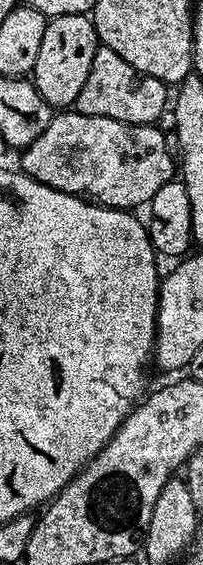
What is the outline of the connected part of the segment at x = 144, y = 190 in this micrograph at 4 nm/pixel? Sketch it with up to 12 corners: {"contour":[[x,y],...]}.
{"contour":[[59,112],[22,173],[116,210],[177,170],[155,124]]}

